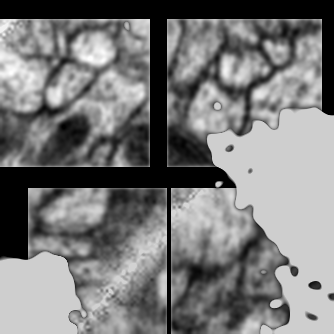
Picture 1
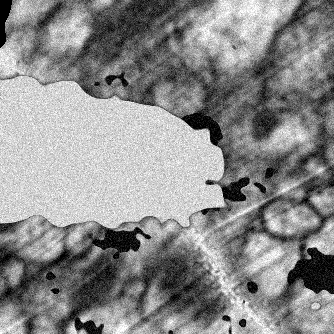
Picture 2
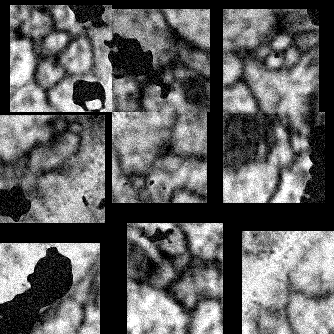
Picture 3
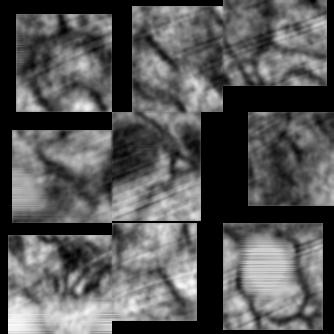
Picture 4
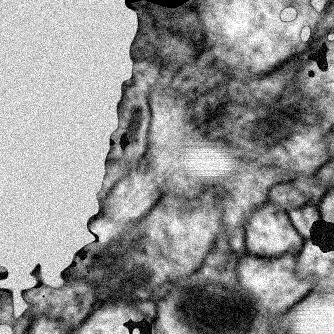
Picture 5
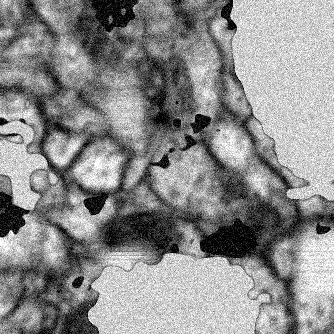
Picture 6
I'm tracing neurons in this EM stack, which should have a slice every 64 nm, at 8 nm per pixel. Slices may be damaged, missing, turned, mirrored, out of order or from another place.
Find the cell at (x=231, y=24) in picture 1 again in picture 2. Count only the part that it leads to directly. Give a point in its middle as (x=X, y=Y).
(x=290, y=185)

